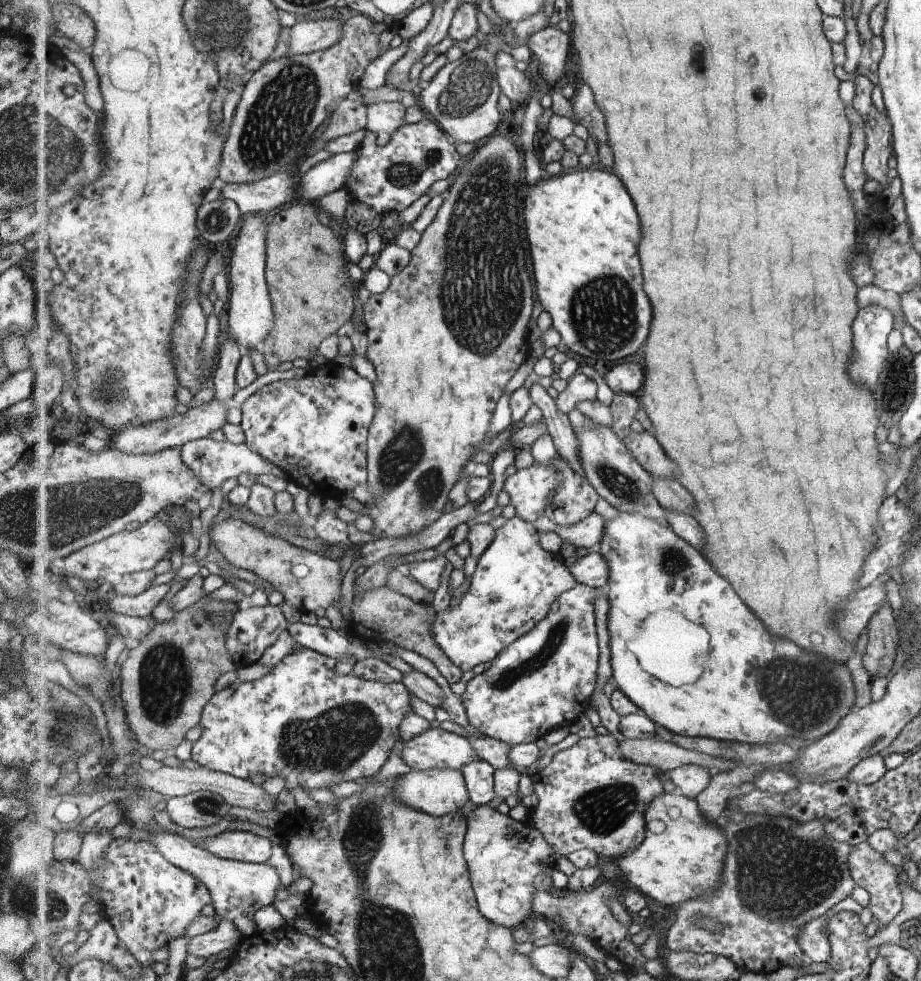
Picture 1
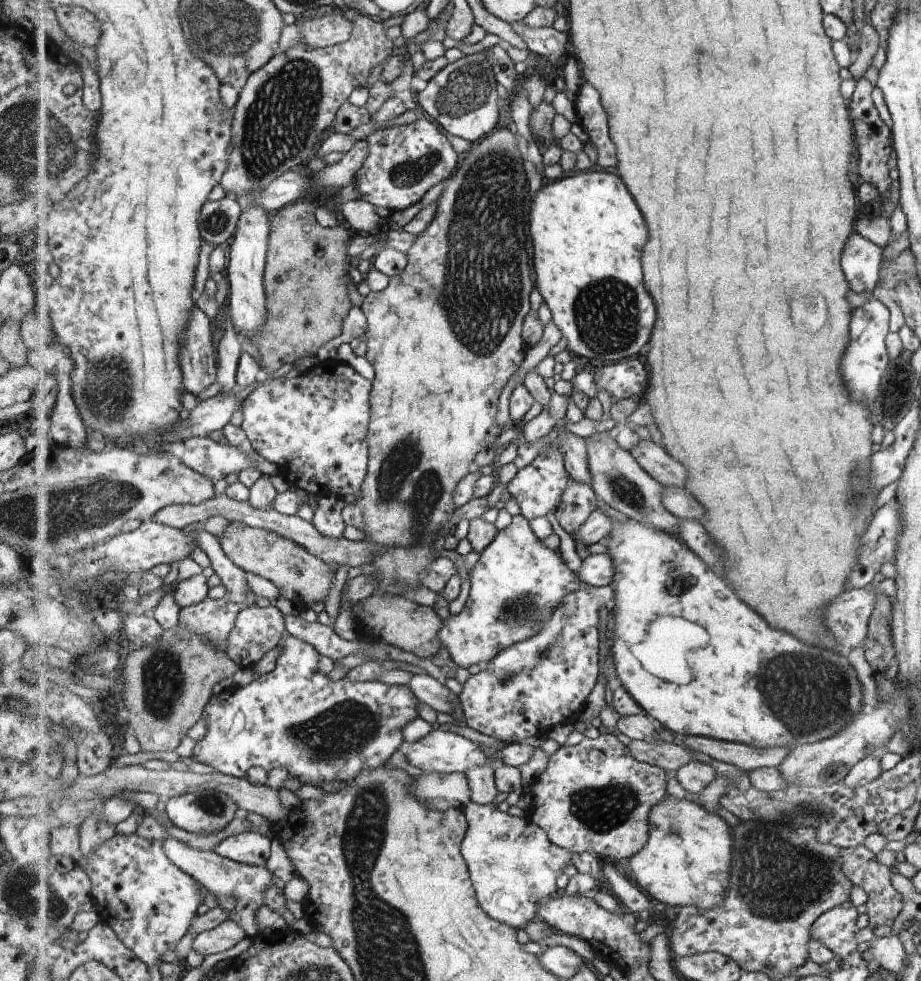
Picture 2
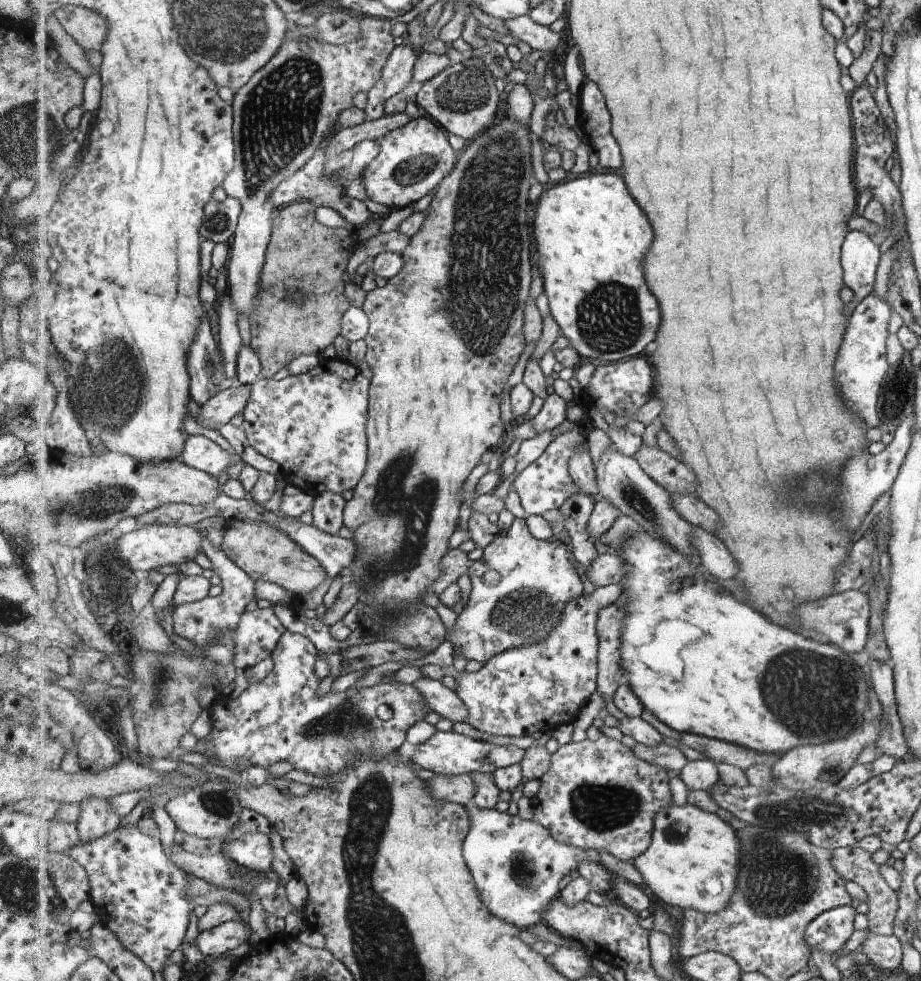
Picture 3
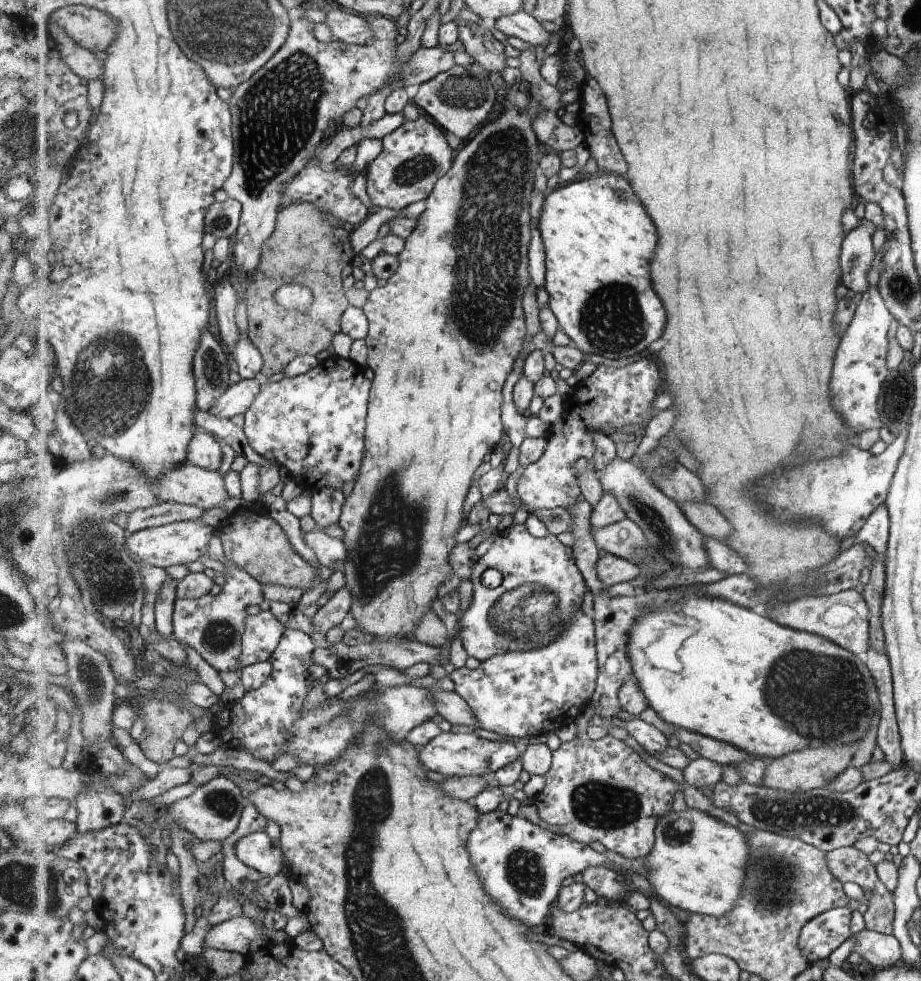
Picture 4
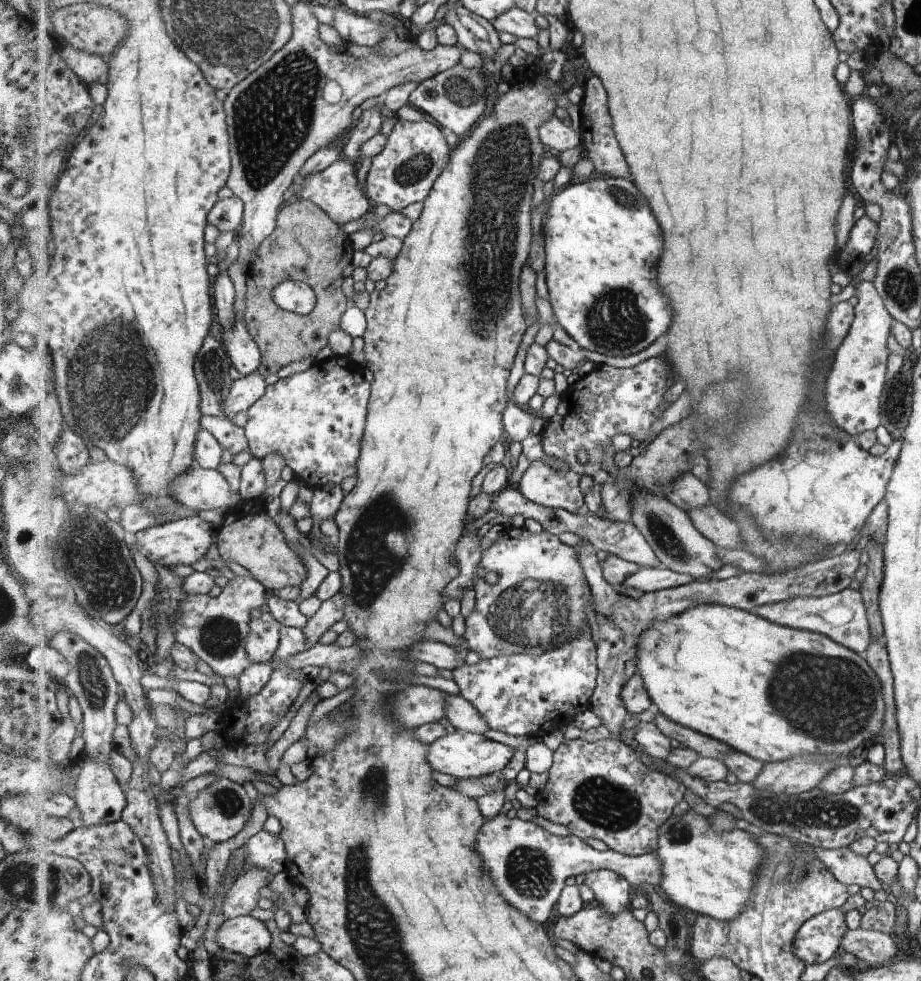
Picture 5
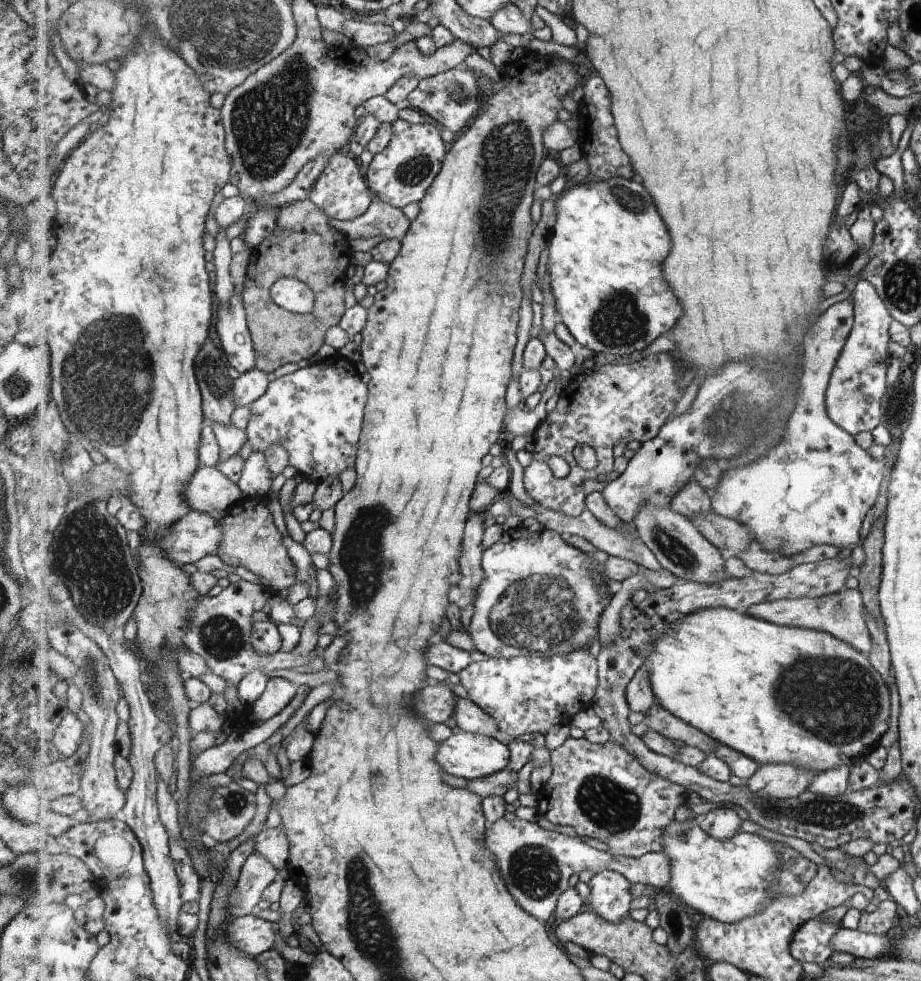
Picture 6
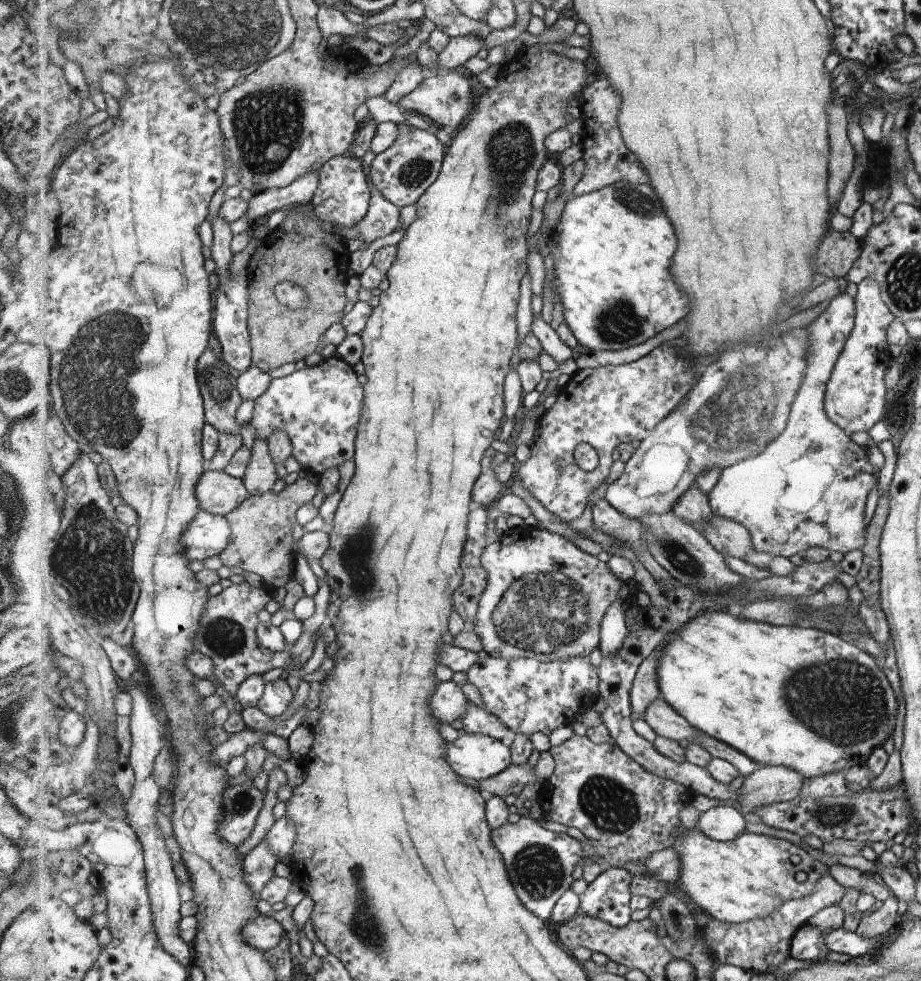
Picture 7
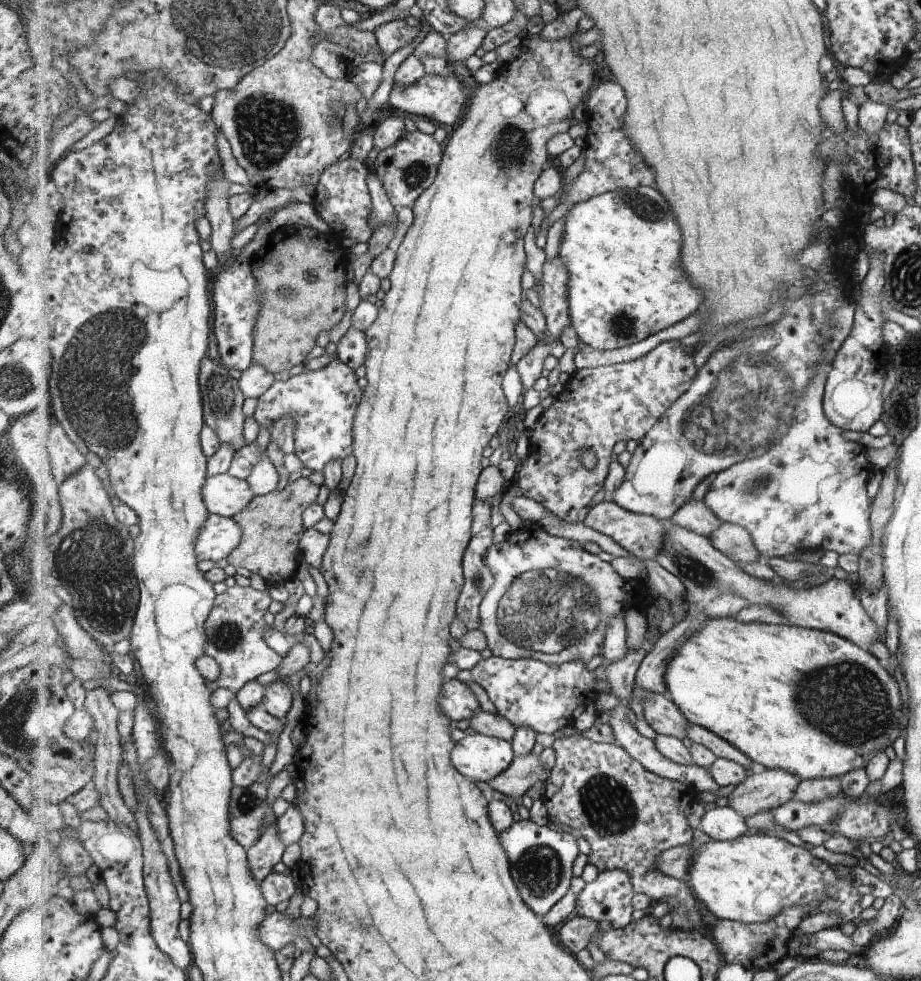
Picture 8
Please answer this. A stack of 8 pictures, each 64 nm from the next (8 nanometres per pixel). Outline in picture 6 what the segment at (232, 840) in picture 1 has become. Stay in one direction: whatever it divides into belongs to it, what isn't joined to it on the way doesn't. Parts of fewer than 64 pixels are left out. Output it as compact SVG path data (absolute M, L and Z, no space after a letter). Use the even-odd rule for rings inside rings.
M285 826L264 828L255 838L254 852L269 858L277 870L289 869L291 842L287 838Z

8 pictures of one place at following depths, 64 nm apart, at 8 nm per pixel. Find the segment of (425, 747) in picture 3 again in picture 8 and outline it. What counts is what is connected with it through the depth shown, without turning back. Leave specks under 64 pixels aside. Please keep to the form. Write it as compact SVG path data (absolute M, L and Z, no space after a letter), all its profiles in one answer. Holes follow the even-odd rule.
M479 733L456 743L452 760L456 769L473 782L489 783L503 774L516 758L509 741Z

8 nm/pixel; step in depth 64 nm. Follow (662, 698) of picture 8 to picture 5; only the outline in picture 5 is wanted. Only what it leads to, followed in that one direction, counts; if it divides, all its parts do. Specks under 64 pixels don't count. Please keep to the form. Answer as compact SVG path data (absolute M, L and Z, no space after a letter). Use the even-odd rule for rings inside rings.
M659 711L655 714L653 723L655 723L657 728L661 729L661 732L663 732L665 736L673 738L681 742L681 744L693 748L693 750L697 750L701 754L701 757L713 757L723 760L725 756L729 756L731 752L735 751L734 748L731 748L731 746L725 744L725 742L697 732L697 730L693 730L693 728L687 728L687 726L683 726L679 724L679 722L669 720L663 712Z

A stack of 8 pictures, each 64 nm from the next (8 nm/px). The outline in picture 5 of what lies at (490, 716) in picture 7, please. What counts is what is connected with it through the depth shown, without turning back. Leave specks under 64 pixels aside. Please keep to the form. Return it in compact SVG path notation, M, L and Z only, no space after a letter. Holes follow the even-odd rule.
M461 694L449 695L446 718L451 725L465 731L483 734L489 730L483 714Z

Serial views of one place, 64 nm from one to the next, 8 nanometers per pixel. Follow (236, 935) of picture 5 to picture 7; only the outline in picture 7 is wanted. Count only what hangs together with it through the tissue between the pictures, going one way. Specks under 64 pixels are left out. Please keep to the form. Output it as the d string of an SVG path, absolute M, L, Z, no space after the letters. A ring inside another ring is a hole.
M266 915L253 918L253 922L244 930L245 939L249 944L253 944L263 952L275 948L281 942L281 935L286 933L277 920Z

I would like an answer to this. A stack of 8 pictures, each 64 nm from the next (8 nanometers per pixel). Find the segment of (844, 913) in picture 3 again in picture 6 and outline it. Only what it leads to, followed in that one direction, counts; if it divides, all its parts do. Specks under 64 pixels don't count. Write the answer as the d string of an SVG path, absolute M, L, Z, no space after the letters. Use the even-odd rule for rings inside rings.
M823 916L815 917L797 931L792 942L792 955L798 961L829 964L835 951L833 936L839 932L840 924L829 922Z

